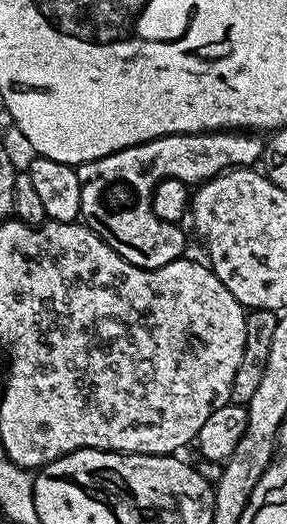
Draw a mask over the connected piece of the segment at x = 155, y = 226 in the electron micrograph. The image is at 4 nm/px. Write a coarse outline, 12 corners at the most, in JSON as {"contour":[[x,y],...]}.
{"contour":[[258,132],[169,134],[77,167],[81,221],[128,264],[187,253],[160,180],[262,162]]}

